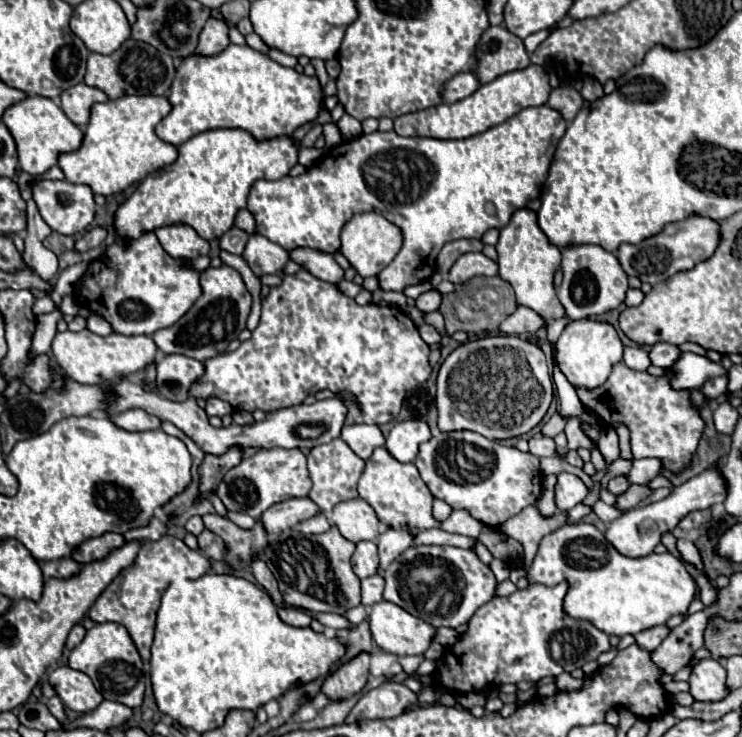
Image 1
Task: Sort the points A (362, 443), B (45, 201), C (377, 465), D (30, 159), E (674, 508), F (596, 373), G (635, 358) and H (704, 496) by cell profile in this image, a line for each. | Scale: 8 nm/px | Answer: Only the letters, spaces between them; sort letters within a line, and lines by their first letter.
A
B
C
D
E H
F
G

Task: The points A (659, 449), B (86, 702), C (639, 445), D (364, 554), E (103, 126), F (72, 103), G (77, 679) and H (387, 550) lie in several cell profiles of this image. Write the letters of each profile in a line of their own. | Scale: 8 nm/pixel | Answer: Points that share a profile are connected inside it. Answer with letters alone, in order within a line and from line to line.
A C
B G
D
E
F
H

